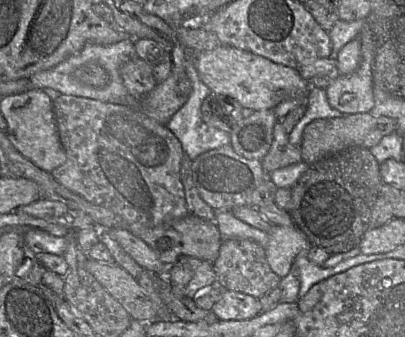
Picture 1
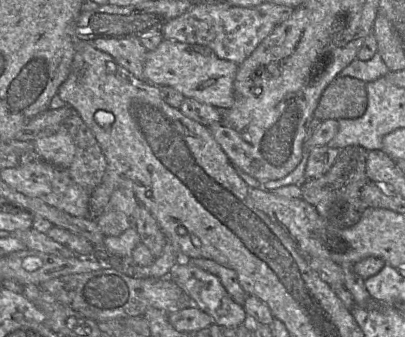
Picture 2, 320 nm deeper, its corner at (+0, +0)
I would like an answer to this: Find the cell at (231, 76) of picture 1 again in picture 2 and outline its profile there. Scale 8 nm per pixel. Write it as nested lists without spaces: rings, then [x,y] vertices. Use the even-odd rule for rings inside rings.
[[[163,39],[156,49],[146,53],[144,79],[157,86],[170,86],[186,98],[229,109],[234,103],[237,70],[236,63],[219,58],[206,46]]]

